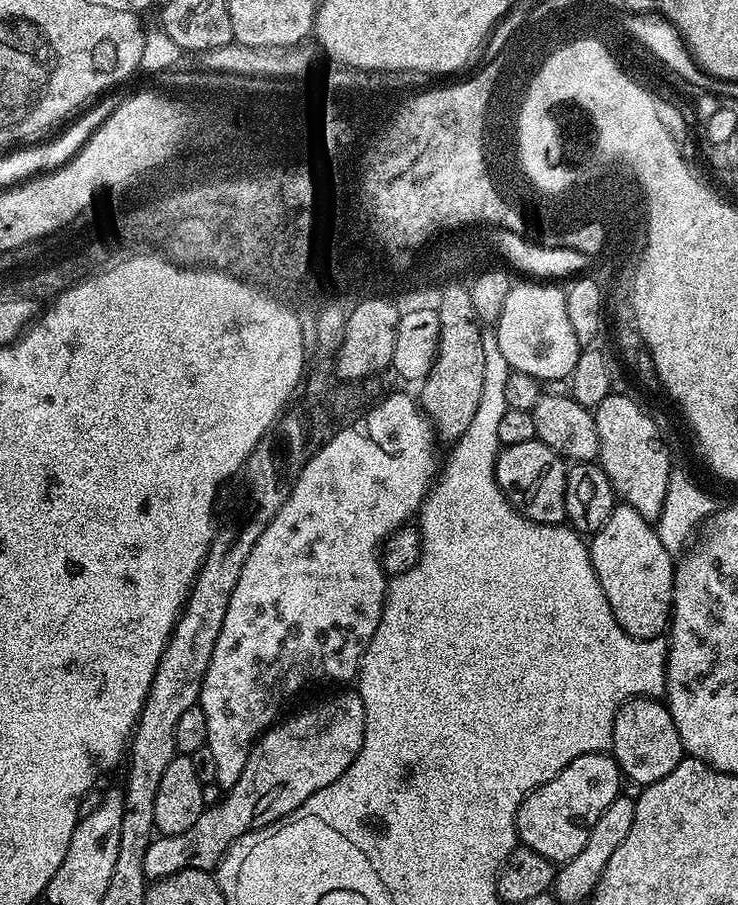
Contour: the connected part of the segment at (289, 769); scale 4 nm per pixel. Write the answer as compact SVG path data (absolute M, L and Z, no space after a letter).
M352 690L342 693L341 696L332 696L321 704L312 704L309 708L294 713L289 720L283 720L273 724L260 735L259 740L252 745L246 766L242 766L242 775L238 777L238 782L234 782L234 786L223 793L216 805L205 807L198 822L194 822L194 826L190 826L186 834L157 835L153 839L152 845L144 855L144 874L149 881L165 880L167 876L173 876L184 868L212 872L224 859L228 847L235 840L298 810L298 806L302 806L302 802L306 802L310 794L318 794L322 786L330 786L330 782L342 778L350 762L358 758L358 750L362 750L366 730L366 710L362 706L359 691Z

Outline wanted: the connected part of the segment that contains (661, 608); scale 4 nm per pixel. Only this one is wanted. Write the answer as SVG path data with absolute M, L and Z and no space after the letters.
M623 502L617 503L606 526L602 526L591 537L590 551L594 574L598 574L602 594L606 594L610 602L610 610L614 614L616 624L622 626L622 630L633 640L653 640L655 636L664 636L670 627L672 615L674 556L665 546L664 540L658 538L655 527L642 518L638 510Z

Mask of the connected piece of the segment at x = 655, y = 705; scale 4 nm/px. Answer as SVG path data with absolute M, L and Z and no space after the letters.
M632 697L620 706L612 723L610 752L625 779L640 784L642 788L670 774L685 755L673 716L667 705L655 697Z

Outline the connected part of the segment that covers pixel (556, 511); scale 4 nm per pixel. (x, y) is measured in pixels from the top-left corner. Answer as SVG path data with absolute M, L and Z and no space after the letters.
M538 439L501 447L496 457L496 481L513 508L539 524L563 524L566 520L566 478L563 456Z

